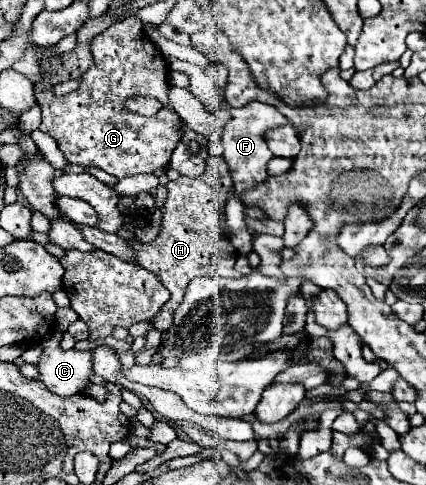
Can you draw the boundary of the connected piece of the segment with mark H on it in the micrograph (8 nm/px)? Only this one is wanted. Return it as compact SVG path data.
M208 157L206 159L206 171L200 177L180 177L176 181L168 181L168 197L166 205L162 209L162 221L160 221L160 233L152 243L135 242L130 245L134 247L134 255L142 267L156 273L162 285L170 291L170 299L164 303L160 313L154 317L154 325L158 331L166 331L172 321L174 309L182 303L184 291L188 283L197 277L218 277L219 279L238 279L240 275L235 270L235 265L229 267L229 261L217 261L216 267L208 267L220 251L226 251L226 243L218 243L220 239L208 239L210 229L218 229L216 211L220 211L226 205L228 193L232 189L228 165L224 157Z

